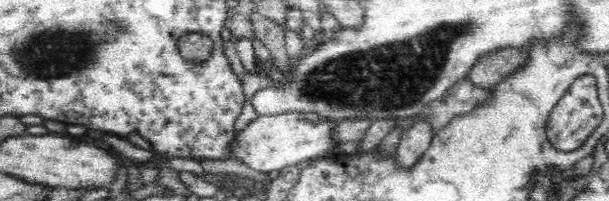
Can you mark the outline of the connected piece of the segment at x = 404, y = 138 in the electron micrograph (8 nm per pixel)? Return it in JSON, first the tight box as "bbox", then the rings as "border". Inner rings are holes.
{"bbox":[398,118,434,168],"border":[[[418,118],[401,135],[398,144],[398,165],[411,168],[430,147],[434,136],[430,122],[426,118]]]}

